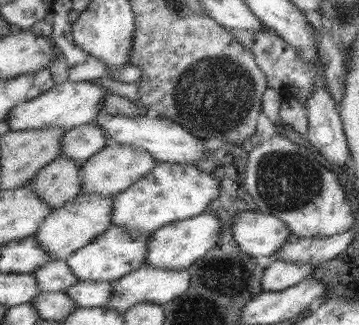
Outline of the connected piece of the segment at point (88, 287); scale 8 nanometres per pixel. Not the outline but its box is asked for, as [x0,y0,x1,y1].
[65,281,114,308]

